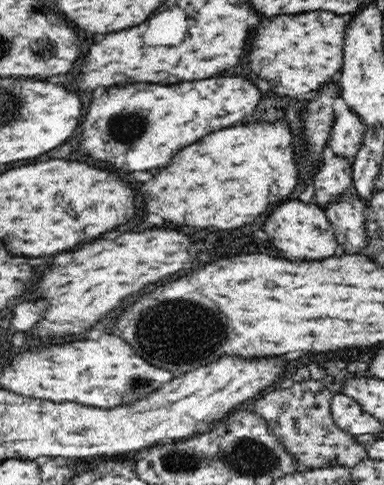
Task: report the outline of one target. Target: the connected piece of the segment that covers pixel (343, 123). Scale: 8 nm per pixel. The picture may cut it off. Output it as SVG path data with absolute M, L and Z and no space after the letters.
M350 106L345 108L335 120L333 138L329 144L335 154L354 159L365 138L366 126L366 122L356 110Z

